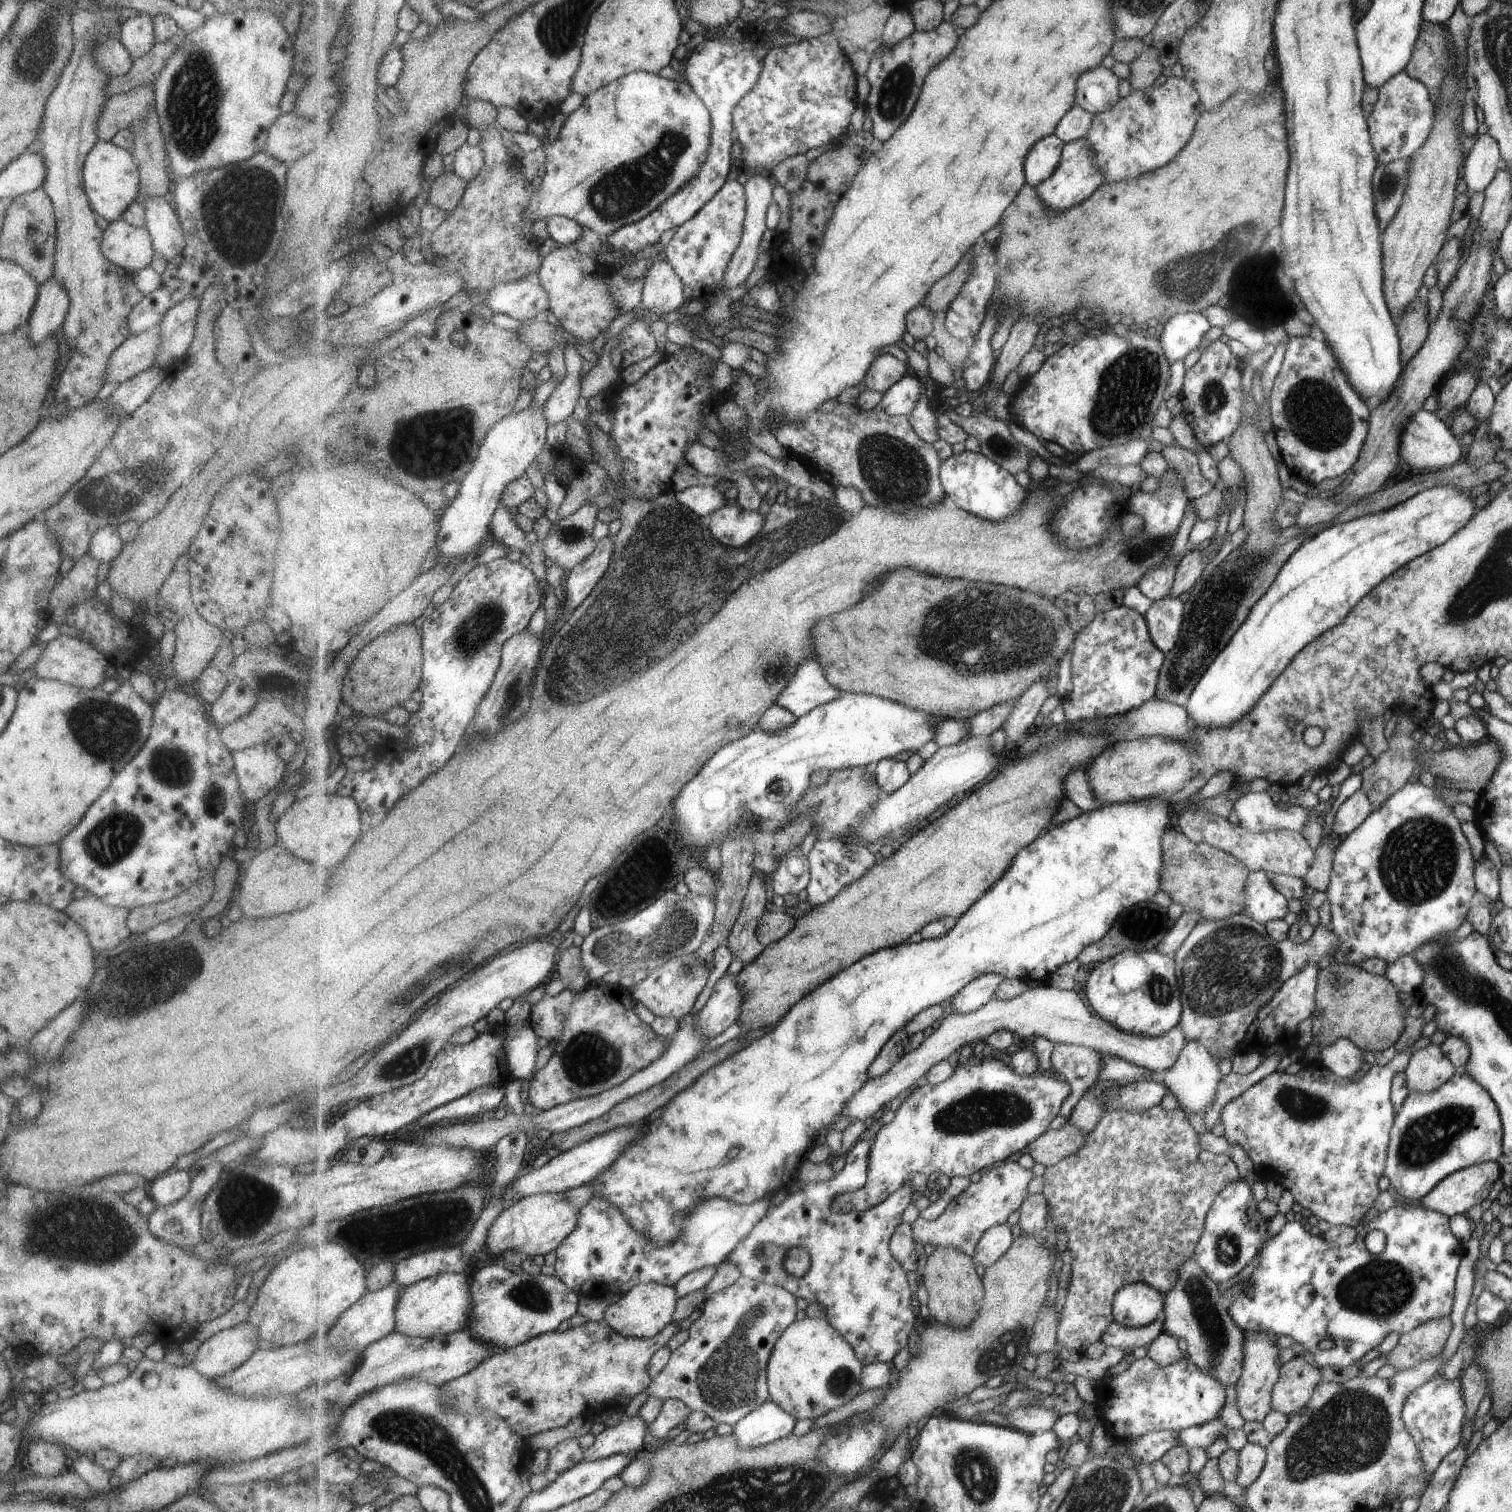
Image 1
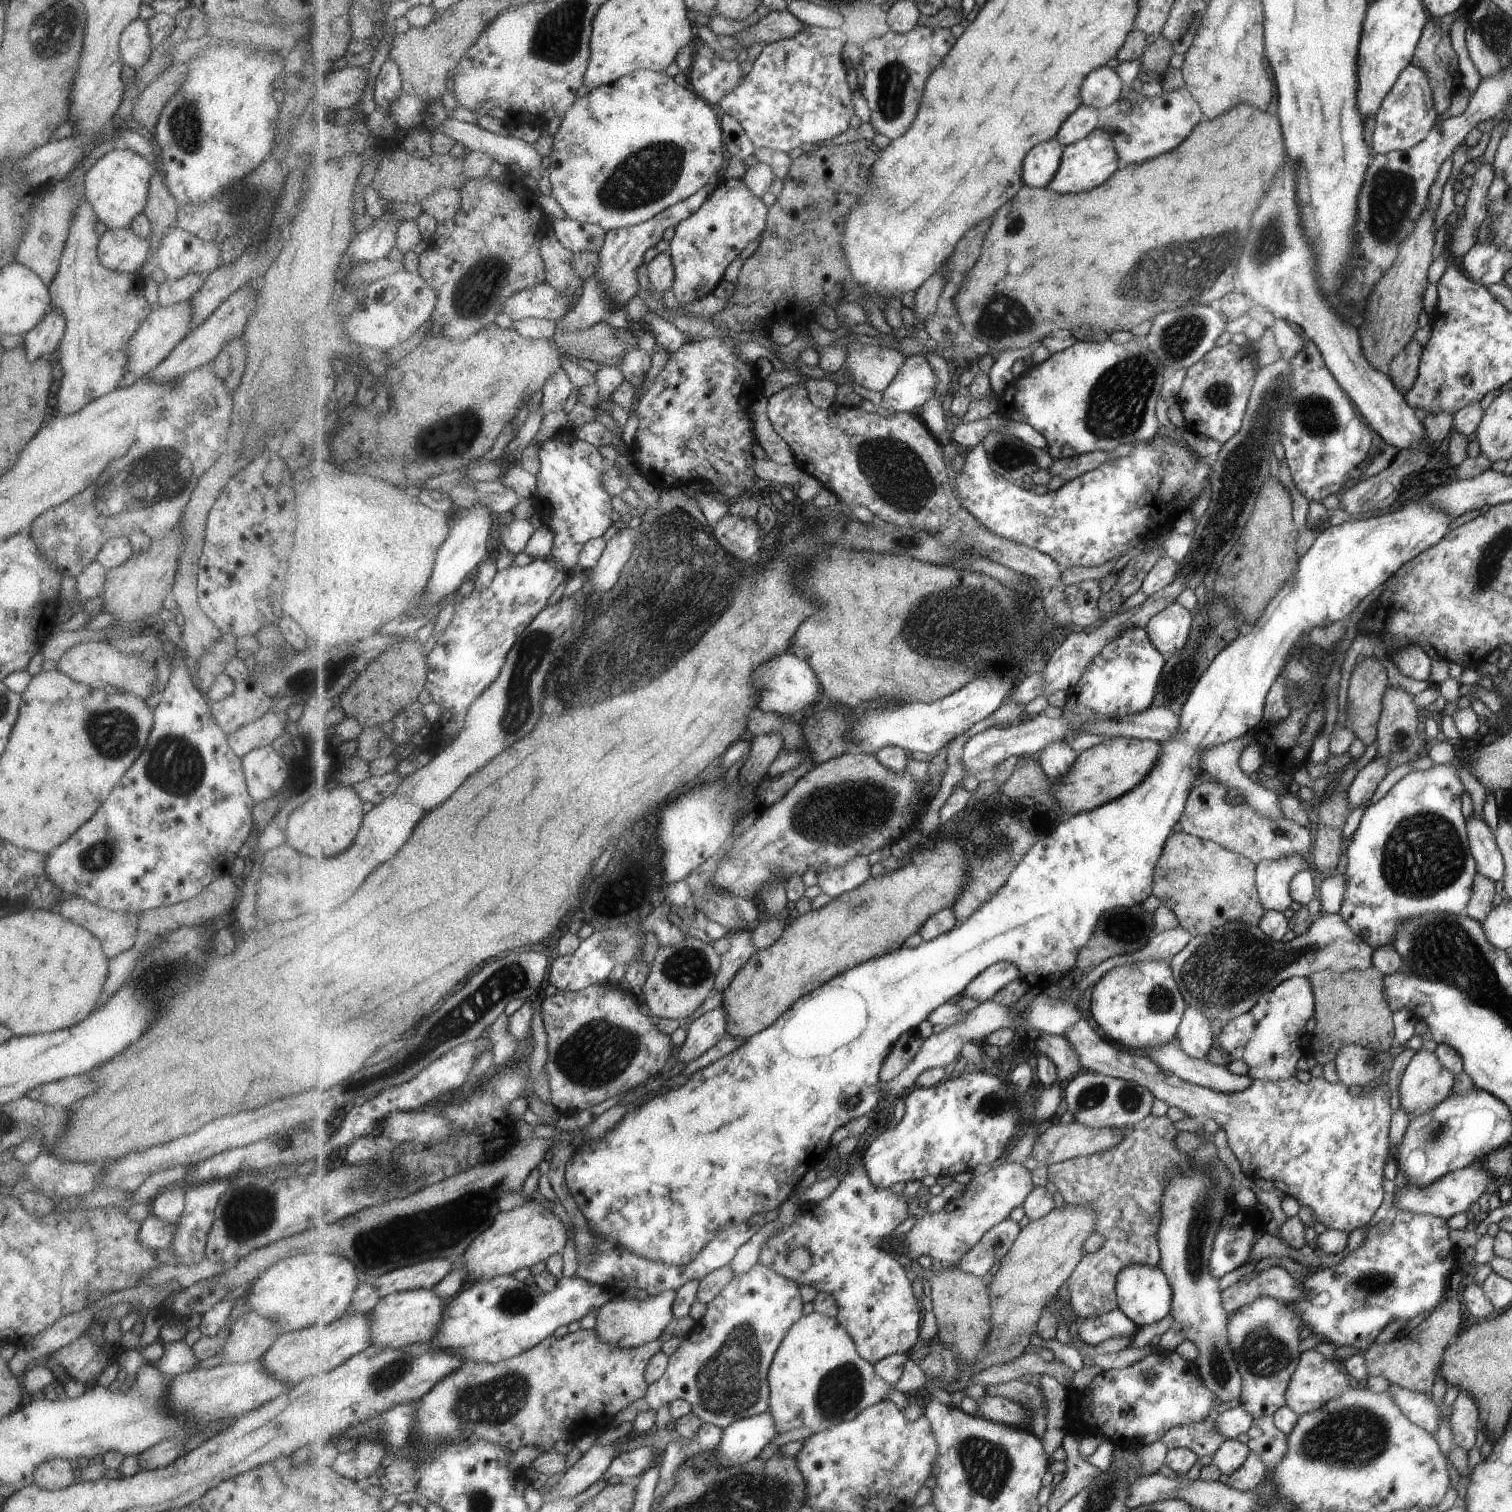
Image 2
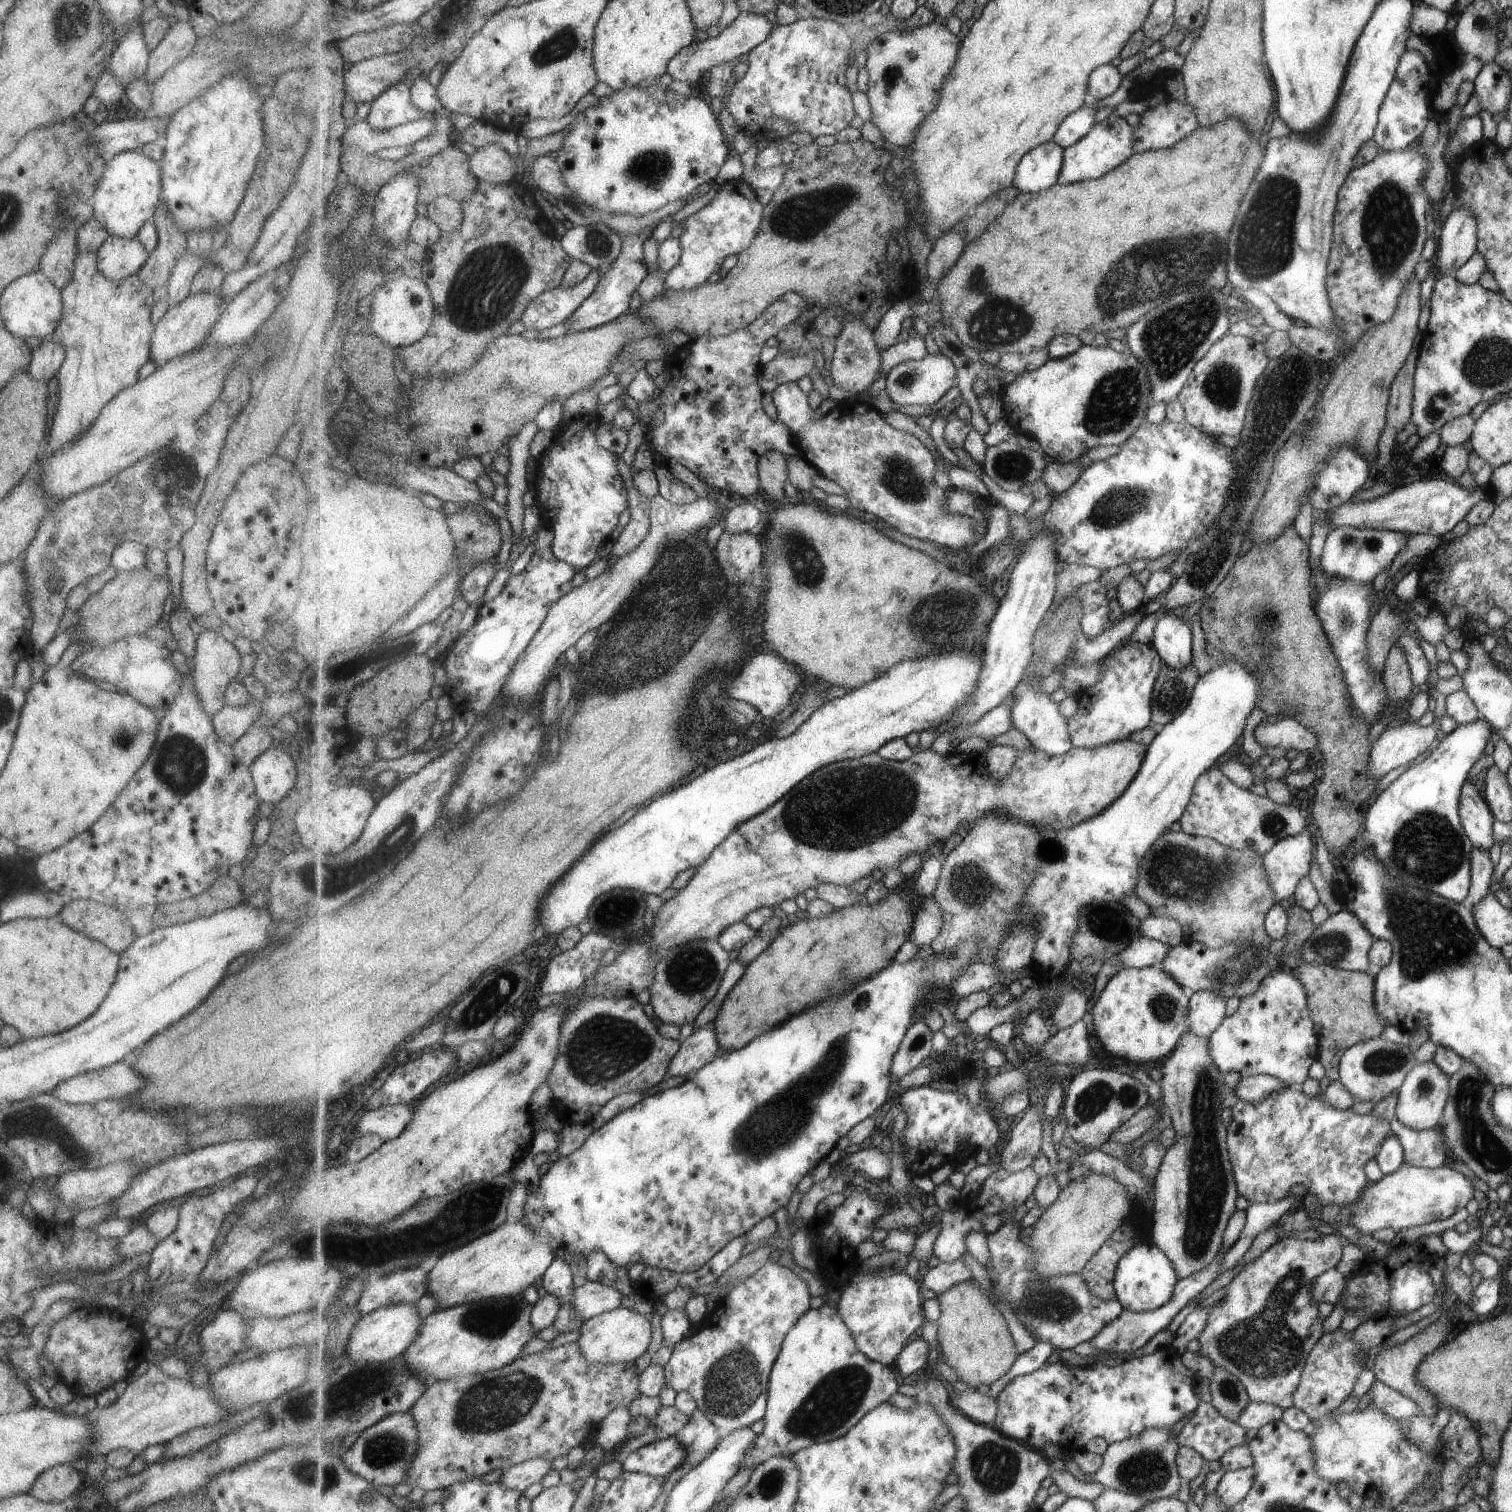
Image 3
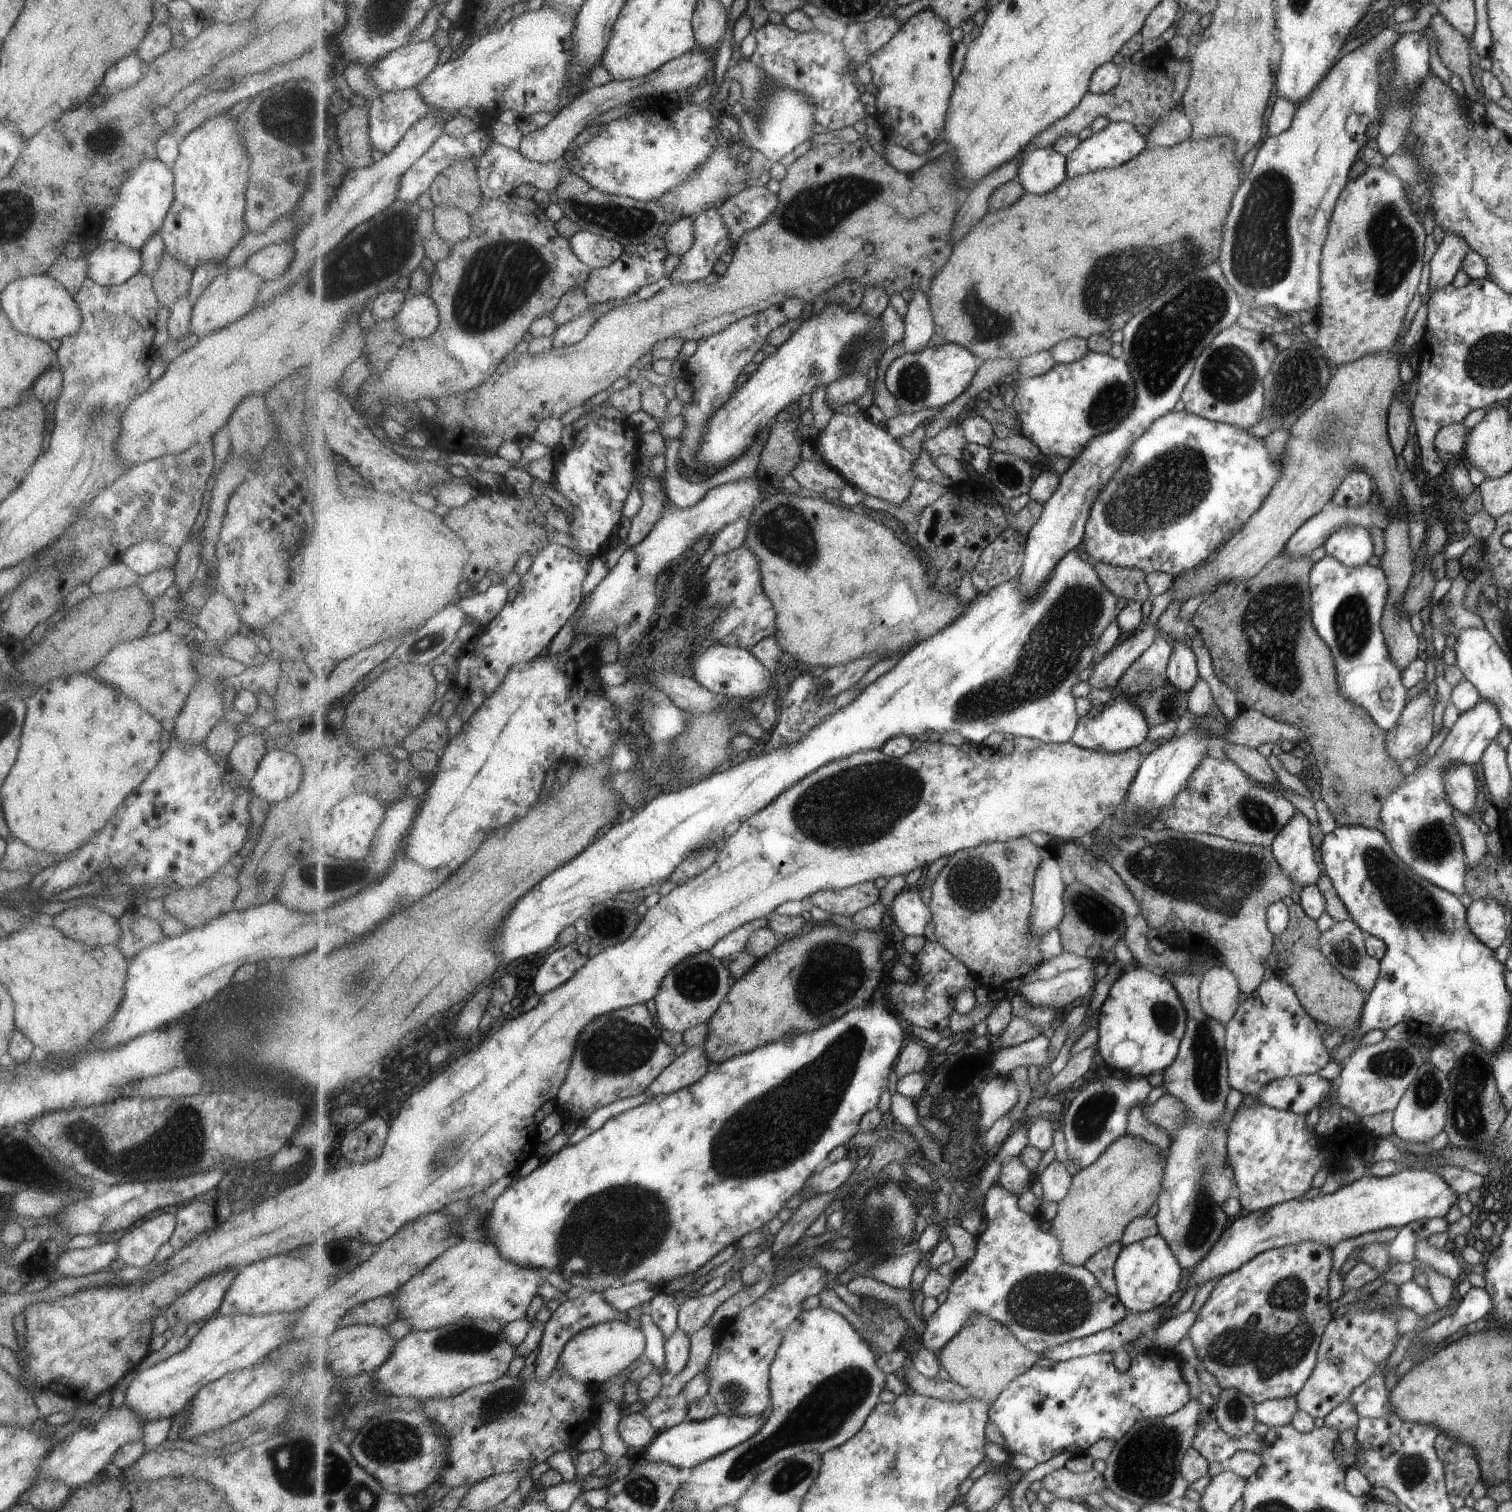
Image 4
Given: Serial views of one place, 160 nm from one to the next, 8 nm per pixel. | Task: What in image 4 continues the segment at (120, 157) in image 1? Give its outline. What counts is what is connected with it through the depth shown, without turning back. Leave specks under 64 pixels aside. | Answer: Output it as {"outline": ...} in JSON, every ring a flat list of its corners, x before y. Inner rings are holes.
{"outline":[[145,159,132,167,119,187,115,204,104,210,100,231,96,238,126,244,139,251,161,228,164,216,174,199,174,176,170,167,159,159]]}

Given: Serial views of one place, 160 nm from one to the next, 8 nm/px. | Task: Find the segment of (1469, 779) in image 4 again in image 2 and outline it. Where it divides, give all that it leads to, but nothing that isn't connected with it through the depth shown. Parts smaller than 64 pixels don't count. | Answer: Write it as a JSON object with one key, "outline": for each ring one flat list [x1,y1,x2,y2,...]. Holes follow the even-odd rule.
{"outline":[[1474,813,1467,817,1466,825,1471,856,1475,859,1478,876,1485,876,1496,883,1503,877,1504,864,1494,832]]}

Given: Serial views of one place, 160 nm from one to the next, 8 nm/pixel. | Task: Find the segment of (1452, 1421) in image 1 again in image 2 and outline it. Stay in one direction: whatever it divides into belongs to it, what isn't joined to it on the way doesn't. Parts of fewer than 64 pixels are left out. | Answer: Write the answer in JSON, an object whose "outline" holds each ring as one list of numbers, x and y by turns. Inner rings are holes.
{"outline":[[1391,1384,1388,1387,1388,1392,1393,1394,1395,1404,1402,1409,1403,1414,1410,1421,1431,1435,1436,1433,1439,1420,1443,1416,1448,1417,1443,1401,1434,1403,1429,1393,1418,1393]]}

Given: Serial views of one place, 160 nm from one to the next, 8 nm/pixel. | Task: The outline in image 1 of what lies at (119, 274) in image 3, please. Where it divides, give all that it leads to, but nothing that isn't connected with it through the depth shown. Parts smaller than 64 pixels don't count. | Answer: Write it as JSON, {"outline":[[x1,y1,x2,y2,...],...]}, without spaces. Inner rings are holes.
{"outline":[[122,219,103,230,99,249,105,260,129,273,148,266,154,255,146,228,131,226]]}

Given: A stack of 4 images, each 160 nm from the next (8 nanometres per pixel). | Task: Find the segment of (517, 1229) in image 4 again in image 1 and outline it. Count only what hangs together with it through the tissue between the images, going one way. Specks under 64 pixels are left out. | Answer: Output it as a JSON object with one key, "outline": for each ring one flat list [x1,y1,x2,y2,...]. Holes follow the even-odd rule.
{"outline":[[1448,485,1432,487,1407,498,1385,512,1334,524,1313,535,1305,544,1301,544,1285,560,1267,592,1255,602,1241,627,1193,686,1183,706,1188,719,1203,728,1224,728,1238,723,1251,708,1254,708,1263,692,1266,692,1278,676,1282,675,1287,664,1302,651,1302,648,1318,635,1339,624,1345,618,1345,614,1370,592,1373,586,1382,583,1385,576,1398,571,1403,564,1410,563,1417,556,1446,543,1451,536,1465,527,1478,512,1474,507,1475,500,1469,495,1466,496,1459,488,1449,487],[1141,800,1135,804,1104,804,1093,812,1083,812,1077,818,1049,830,1041,838,1031,842,1023,849,1018,855,1018,859,1012,864,1010,871,1007,871,1006,875,986,895,983,895,966,915,961,916,957,926,947,936,933,940,923,938,917,944,905,942,899,946,883,949,839,972,838,976,831,978,826,984,811,992,811,995,805,996,803,1000,795,1004,787,1012,787,1015,783,1016,781,1022,767,1034,758,1040,751,1041,741,1052,723,1060,719,1066,713,1066,691,1088,681,1092,667,1107,648,1120,643,1125,643,1130,637,1136,637,1140,631,1146,627,1146,627,1150,621,1154,621,1158,615,1160,607,1170,603,1170,597,1178,591,1180,593,1197,607,1196,611,1200,611,1204,617,1204,622,1209,623,1214,630,1219,635,1229,643,1236,649,1236,651,1240,655,1240,655,1244,671,1244,683,1231,683,1222,689,1216,689,1212,701,1200,721,1198,738,1204,754,1204,757,1200,762,1200,765,1196,770,1195,771,1192,775,1193,782,1189,787,1191,789,1187,800,1181,799,1168,808,1152,814,1147,815,1136,818,1136,819,1130,826,1128,827,1124,831,1124,833,1120,843,1115,847,1100,850,1100,851,1096,854,1096,855,1092,861,1090,867,1080,870,1080,867,1072,870,1072,871,1064,875,1063,879,1052,883,1051,895,1032,902,1031,911,1020,915,1019,915,1016,919,1015,919,1012,931,1006,943,1004,949,998,953,999,959,990,982,975,1001,974,1006,979,1021,980,1027,976,1029,978,1033,976,1035,980,1045,983,1049,976,1058,970,1057,968,1062,968,1063,964,1078,959,1079,954,1087,946,1107,936,1111,932,1111,928,1114,927,1115,920,1120,918,1123,911,1138,903,1151,902,1153,894,1156,894,1161,886,1162,835,1171,820,1169,812,1167,812,1169,806,1167,802,1161,802,1161,800]]}

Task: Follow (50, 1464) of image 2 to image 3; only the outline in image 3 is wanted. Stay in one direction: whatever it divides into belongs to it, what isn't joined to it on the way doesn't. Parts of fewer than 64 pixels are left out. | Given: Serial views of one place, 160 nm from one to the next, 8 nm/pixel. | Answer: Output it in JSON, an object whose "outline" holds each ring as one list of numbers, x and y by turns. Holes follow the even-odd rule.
{"outline":[[61,1464,43,1470,35,1478,28,1494,42,1502,60,1502,76,1493,82,1486,81,1474,69,1464]]}

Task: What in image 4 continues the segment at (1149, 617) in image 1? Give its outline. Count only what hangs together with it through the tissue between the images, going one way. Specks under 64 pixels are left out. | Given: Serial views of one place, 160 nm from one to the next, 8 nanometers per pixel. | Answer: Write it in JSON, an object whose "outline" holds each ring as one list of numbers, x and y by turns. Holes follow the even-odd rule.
{"outline":[[1185,638,1172,641,1172,651,1169,655,1163,678,1179,691,1189,691,1199,678,1195,657]]}

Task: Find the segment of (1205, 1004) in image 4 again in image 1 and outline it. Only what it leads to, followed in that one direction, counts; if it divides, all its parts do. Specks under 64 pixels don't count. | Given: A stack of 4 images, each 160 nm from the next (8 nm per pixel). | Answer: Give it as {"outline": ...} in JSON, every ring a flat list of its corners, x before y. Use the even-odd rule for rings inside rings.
{"outline":[[1193,1039,1184,1042,1177,1060,1173,1062,1173,1066,1160,1074,1161,1081,1175,1098,1178,1108,1183,1112,1199,1115,1203,1115,1211,1108,1211,1100,1215,1098,1215,1088,1217,1088,1219,1078,1221,1076,1219,1076,1217,1062,1201,1044,1197,1044,1197,1040]]}

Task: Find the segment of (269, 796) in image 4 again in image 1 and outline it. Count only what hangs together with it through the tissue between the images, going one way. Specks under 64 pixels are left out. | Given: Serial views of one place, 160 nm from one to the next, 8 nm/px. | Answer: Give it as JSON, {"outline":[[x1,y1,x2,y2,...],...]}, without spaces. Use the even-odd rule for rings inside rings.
{"outline":[[266,743,235,750,231,758,241,795,254,803,276,788,290,769]]}

